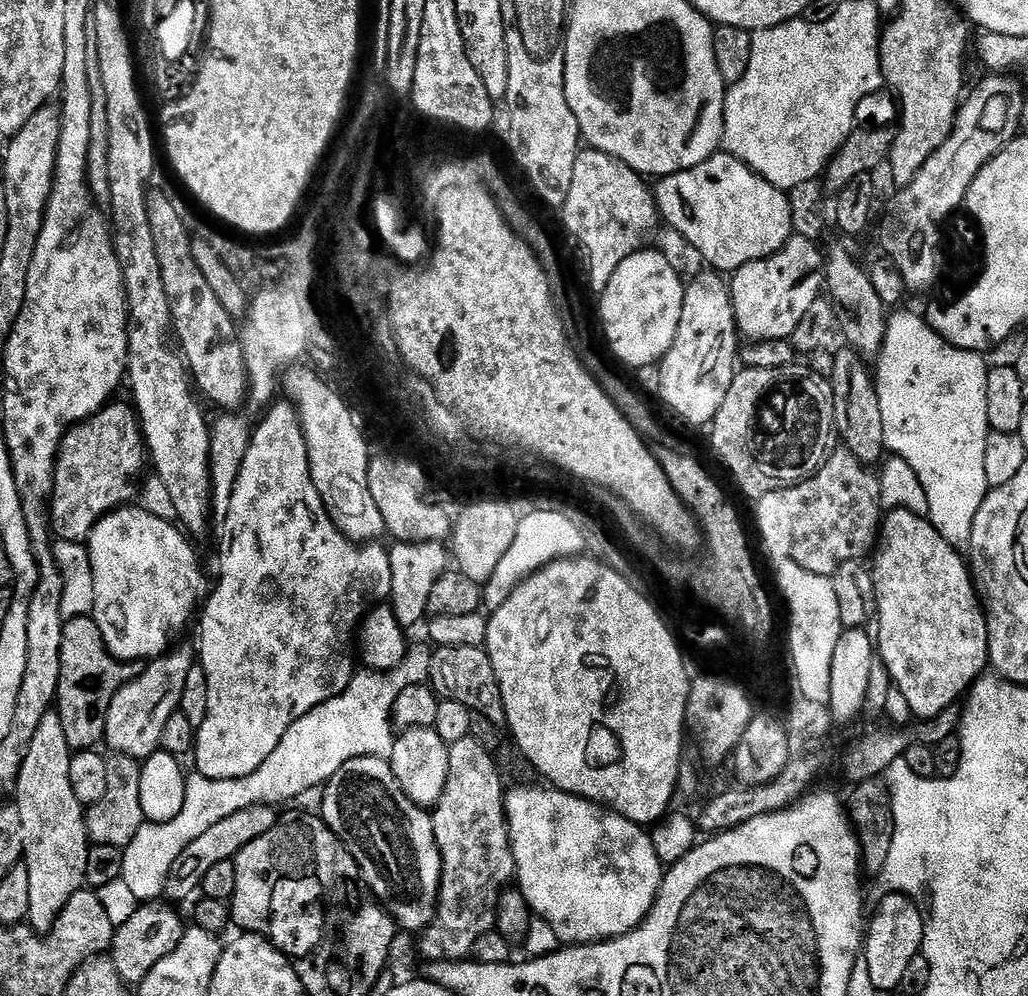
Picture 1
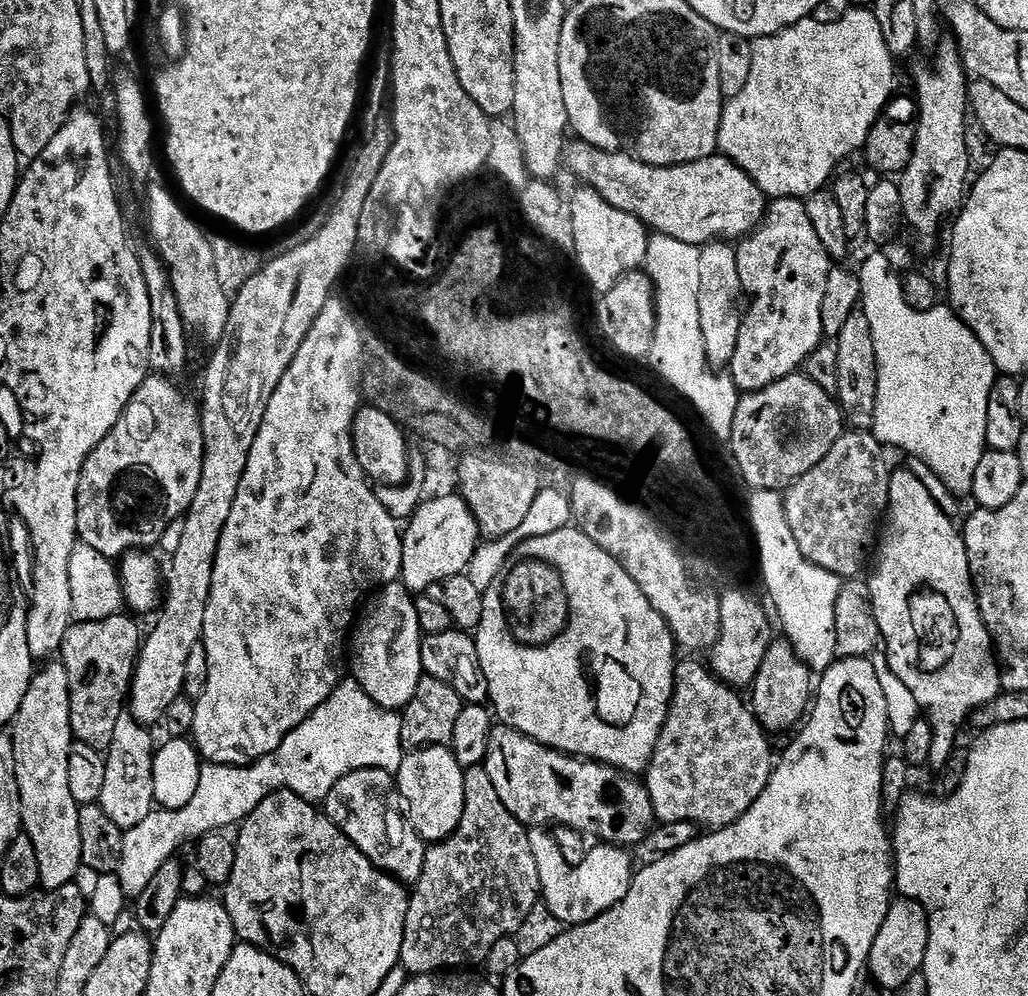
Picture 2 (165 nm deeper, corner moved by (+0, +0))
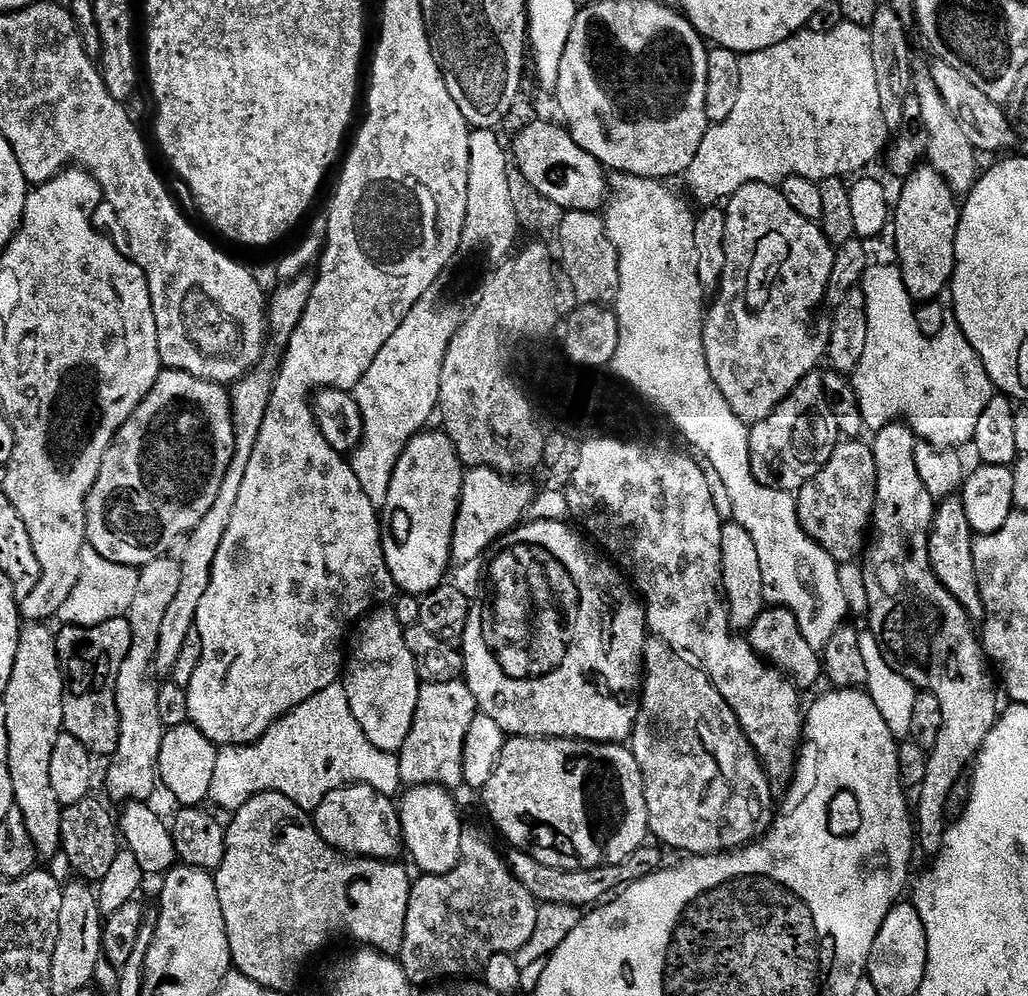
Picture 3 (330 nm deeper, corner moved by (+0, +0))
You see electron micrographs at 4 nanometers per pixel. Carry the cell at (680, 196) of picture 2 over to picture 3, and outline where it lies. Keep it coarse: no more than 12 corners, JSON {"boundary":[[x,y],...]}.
{"boundary":[[537,118],[515,167],[561,210],[599,213],[609,173],[567,127]]}

